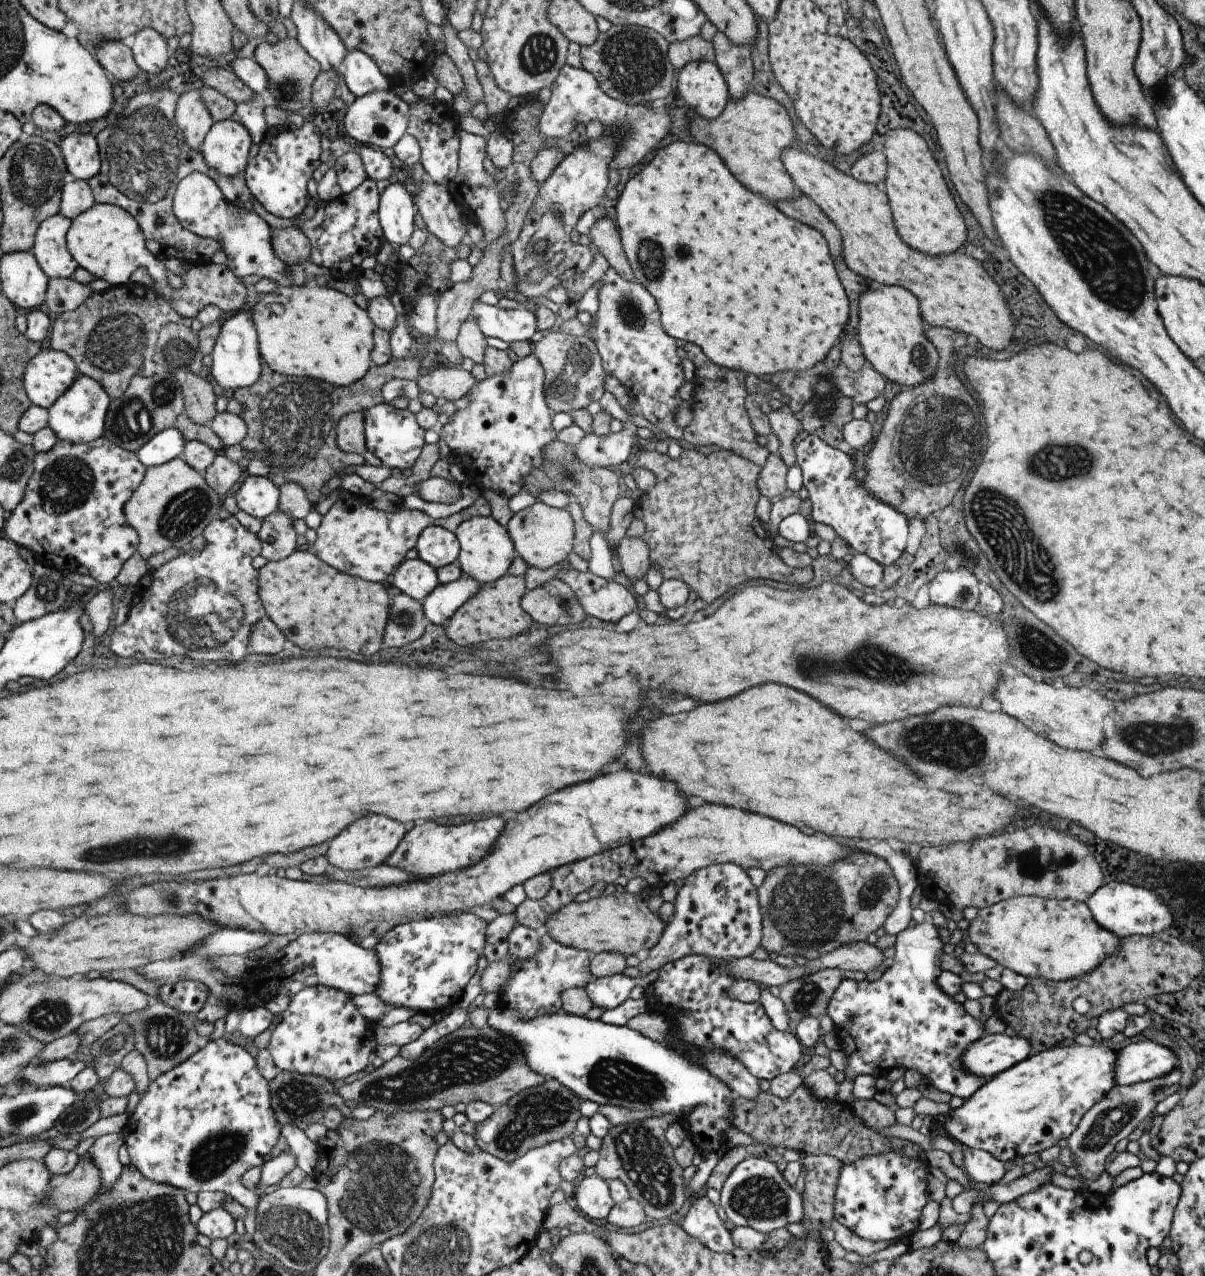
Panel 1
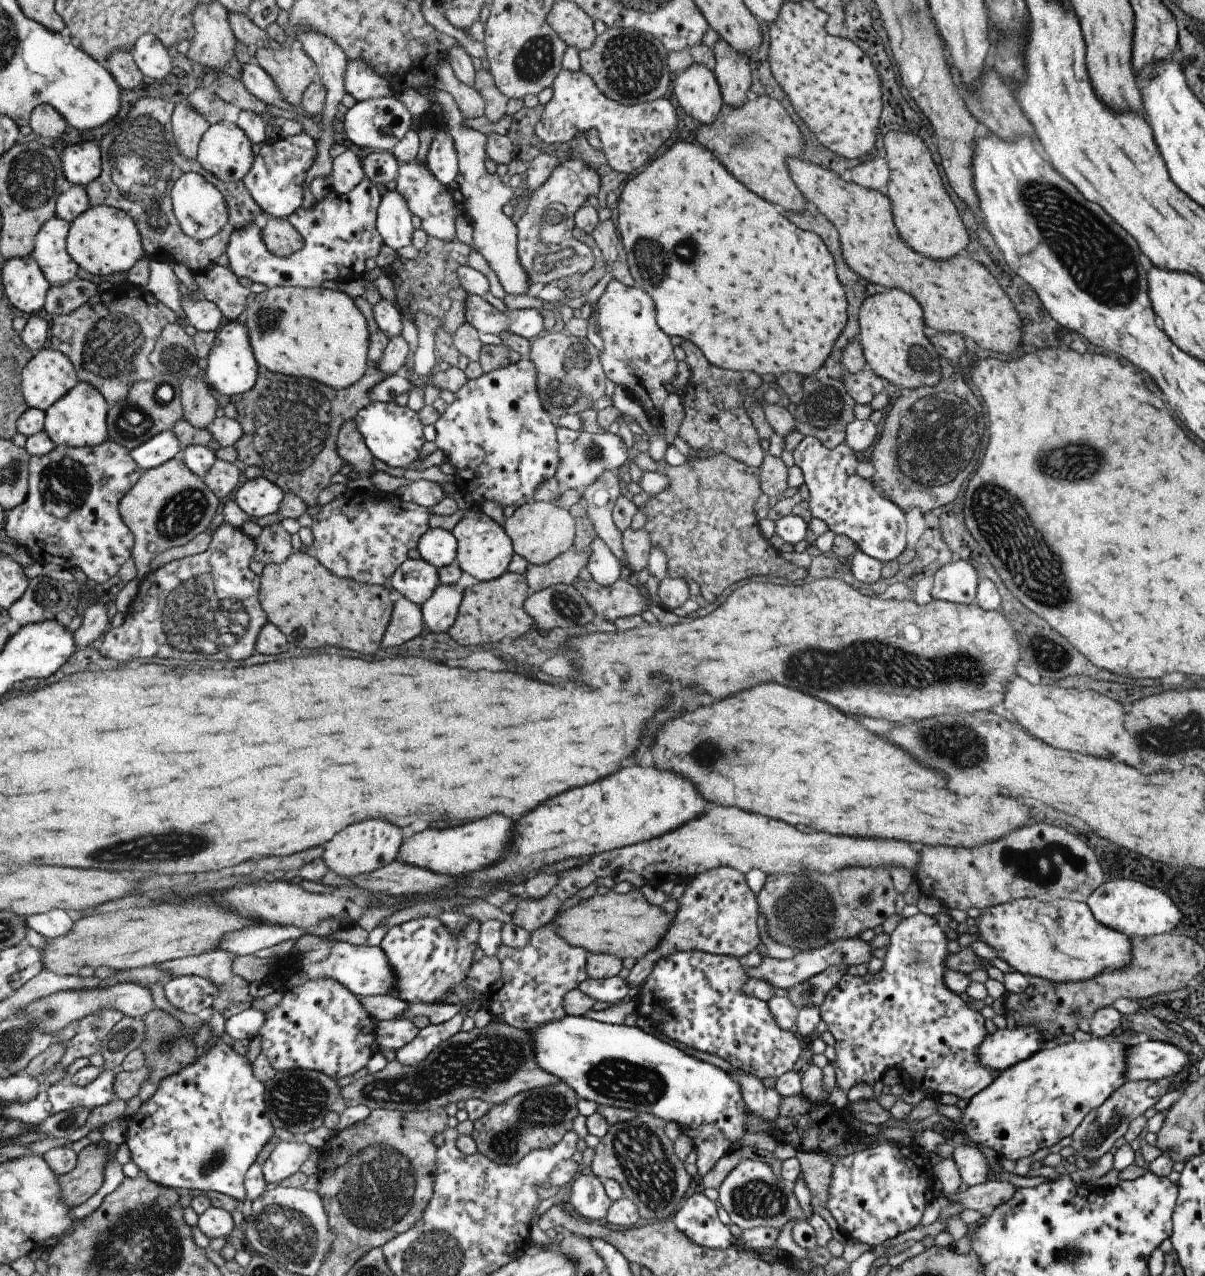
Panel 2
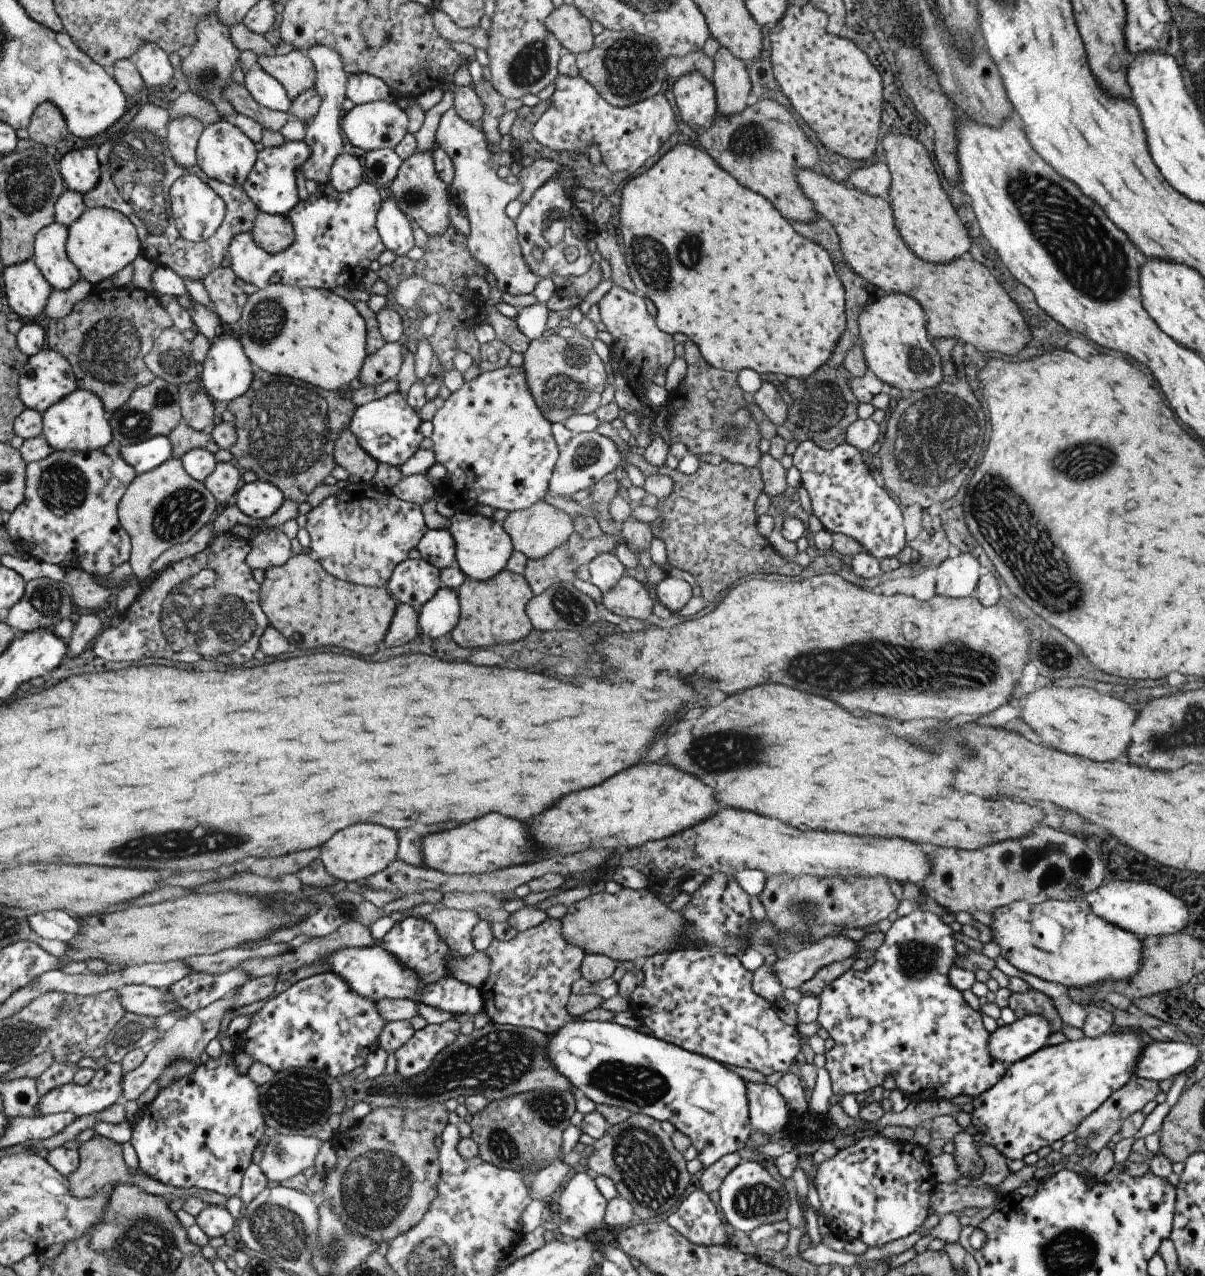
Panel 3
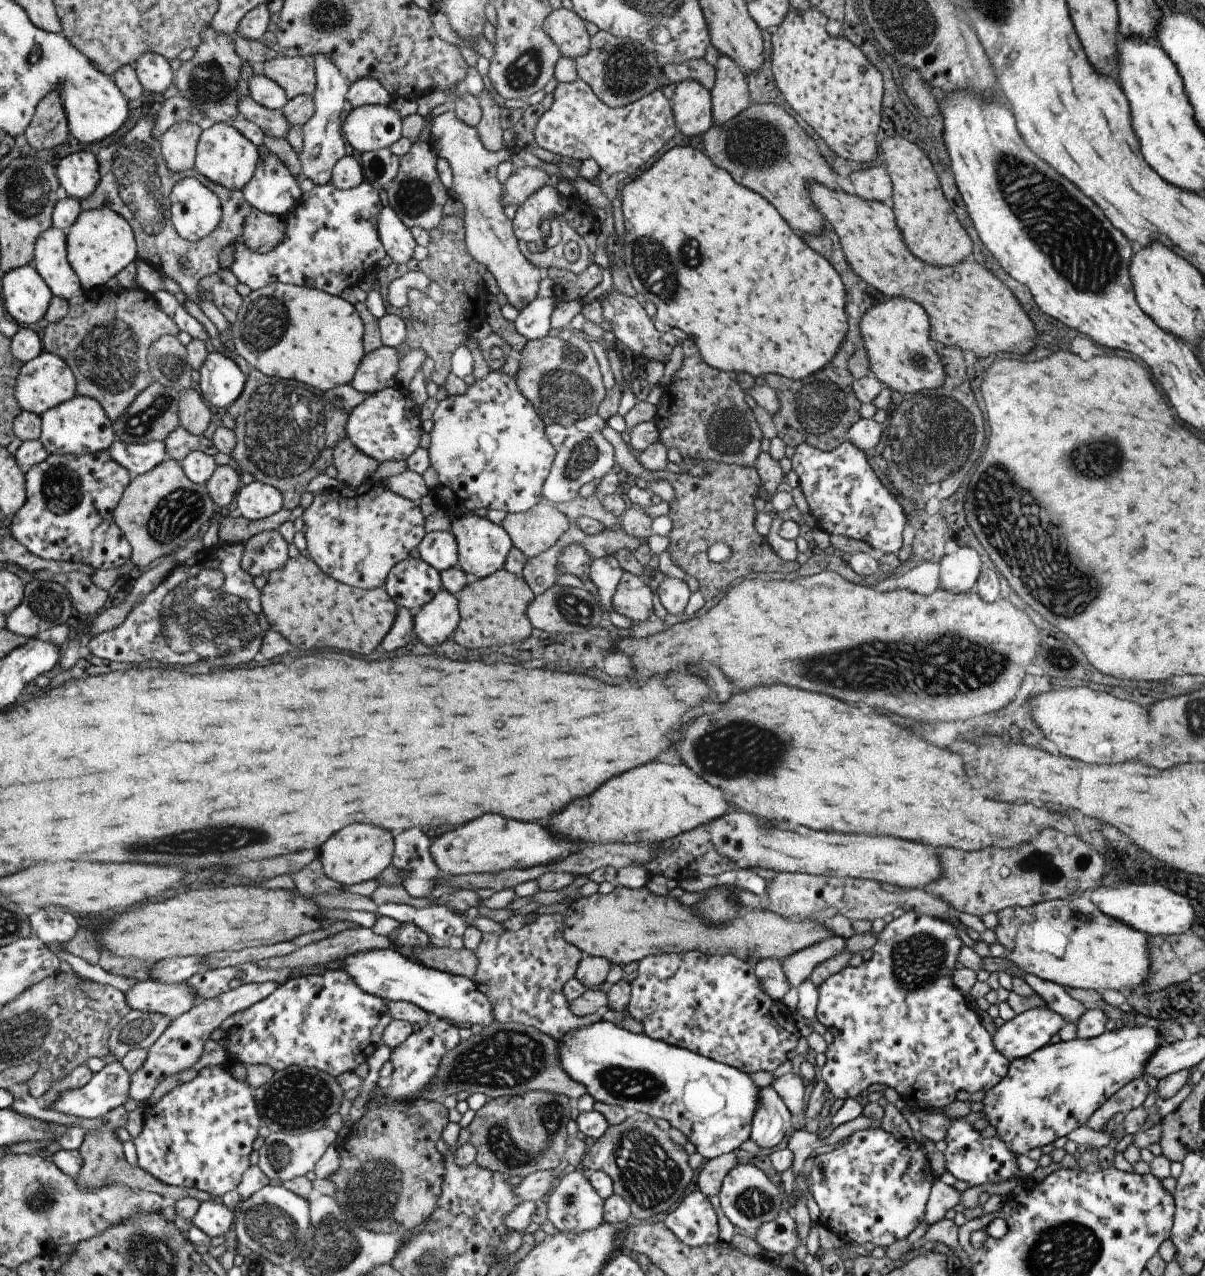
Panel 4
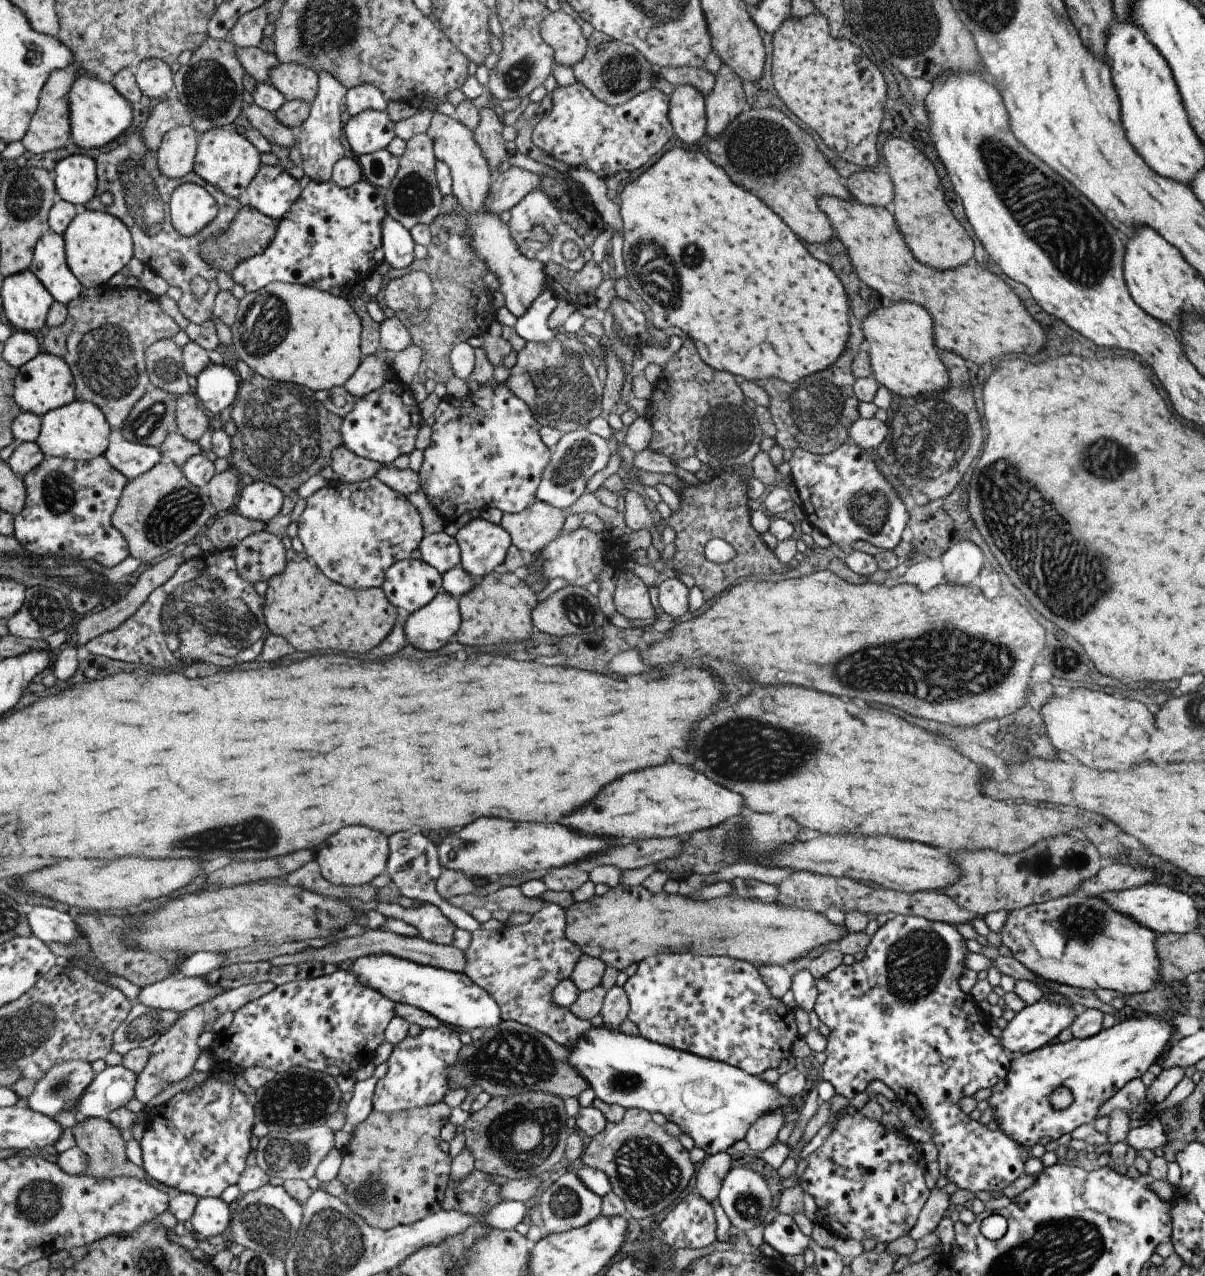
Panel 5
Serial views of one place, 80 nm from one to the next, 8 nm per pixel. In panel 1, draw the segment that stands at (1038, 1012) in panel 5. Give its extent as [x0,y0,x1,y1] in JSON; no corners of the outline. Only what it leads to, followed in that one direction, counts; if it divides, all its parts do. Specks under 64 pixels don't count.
[959,1033,1029,1080]

